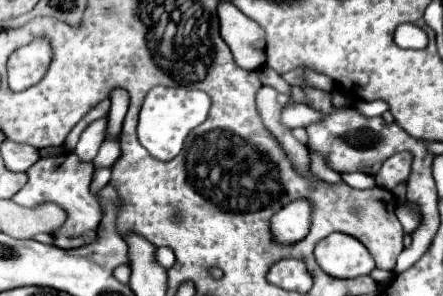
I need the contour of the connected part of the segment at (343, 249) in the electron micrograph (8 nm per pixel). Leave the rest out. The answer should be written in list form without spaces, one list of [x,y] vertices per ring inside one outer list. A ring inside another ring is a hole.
[[[331,233],[315,247],[315,257],[319,267],[339,279],[351,279],[359,275],[371,273],[375,261],[367,247],[351,235],[345,233]],[[357,271],[357,273],[345,273]]]

